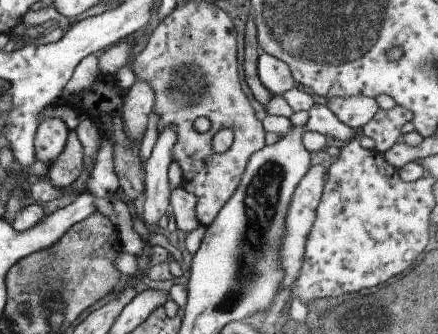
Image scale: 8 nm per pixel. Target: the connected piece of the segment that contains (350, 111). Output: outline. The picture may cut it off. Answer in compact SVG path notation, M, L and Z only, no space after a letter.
M365 95L330 98L326 106L343 124L359 130L361 130L380 109L375 97Z

